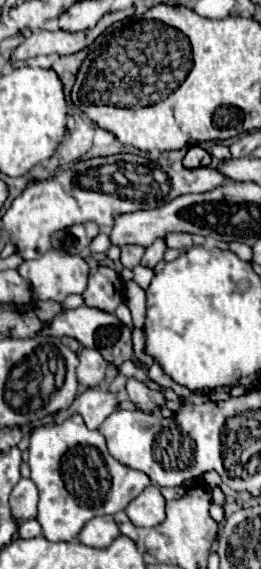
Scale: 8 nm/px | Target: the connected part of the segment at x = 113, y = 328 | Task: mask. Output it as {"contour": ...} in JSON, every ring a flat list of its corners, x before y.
{"contour":[[81,306,75,310,63,310,61,314,57,314,53,318,53,322,49,324,49,328,43,330,43,334,53,334,53,336,71,336,75,340,79,340,85,348,95,348,101,352,101,356,113,364,113,366,121,366,125,360,133,358,133,342,131,342,131,328,125,326,115,314,103,312,99,308,91,308,91,306]]}

